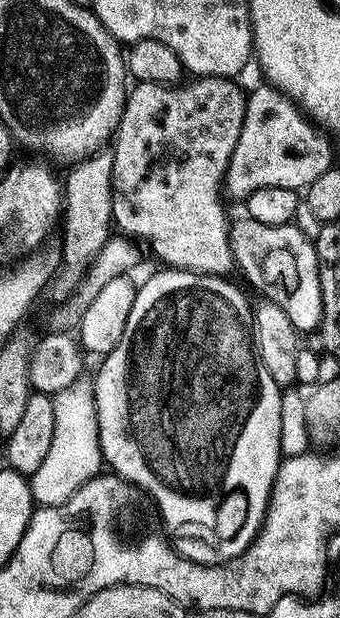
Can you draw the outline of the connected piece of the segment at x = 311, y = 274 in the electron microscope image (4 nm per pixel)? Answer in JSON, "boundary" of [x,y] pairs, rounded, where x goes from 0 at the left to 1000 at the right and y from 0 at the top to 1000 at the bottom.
{"boundary":[[[709,350],[674,361],[676,406],[688,411],[694,430],[762,469],[779,487],[806,490],[859,518],[879,537],[932,536],[947,526],[947,474],[935,445],[935,408],[926,393],[876,367],[791,366],[765,356]]]}

